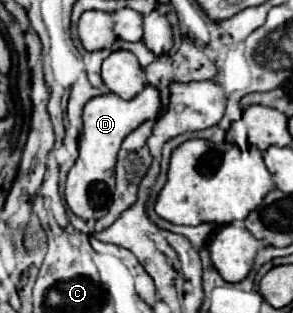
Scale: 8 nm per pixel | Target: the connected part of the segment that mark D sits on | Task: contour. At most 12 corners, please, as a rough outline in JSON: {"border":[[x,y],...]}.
{"border":[[160,91],[84,107],[66,203],[84,221],[108,213],[126,135],[160,111]]}

